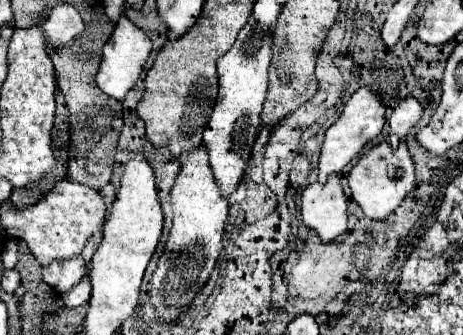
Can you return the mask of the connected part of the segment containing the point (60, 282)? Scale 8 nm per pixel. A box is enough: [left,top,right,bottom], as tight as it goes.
[42,253,86,293]

